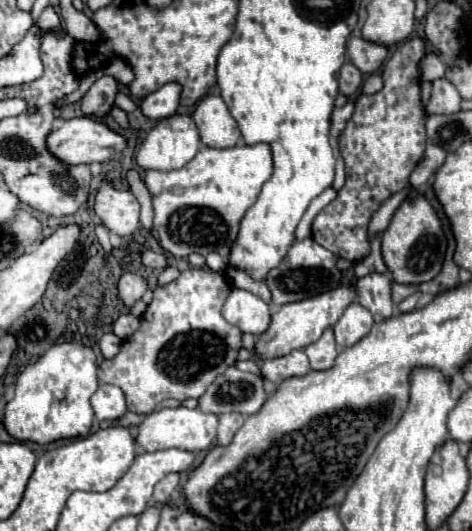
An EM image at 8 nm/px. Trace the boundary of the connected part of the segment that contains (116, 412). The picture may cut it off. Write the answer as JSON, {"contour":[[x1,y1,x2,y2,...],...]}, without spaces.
{"contour":[[101,384,91,396,91,406,97,420,117,420,127,412,121,388,111,384]]}

